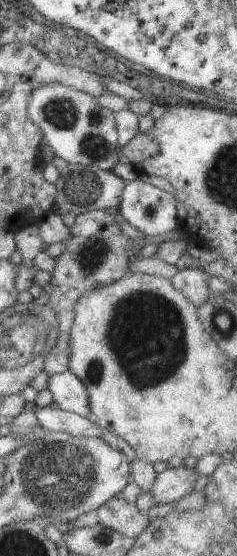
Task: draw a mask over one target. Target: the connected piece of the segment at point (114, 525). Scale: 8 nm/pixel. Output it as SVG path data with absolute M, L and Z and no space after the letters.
M115 495L104 502L93 516L94 521L128 538L140 536L149 522L148 513L140 511L135 503L128 502L120 495Z

